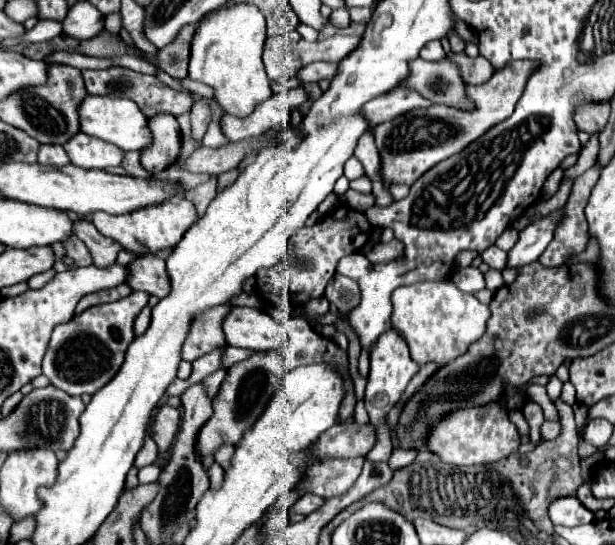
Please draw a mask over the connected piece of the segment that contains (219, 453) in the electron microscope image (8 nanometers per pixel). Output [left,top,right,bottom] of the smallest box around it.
[214,446,234,470]

